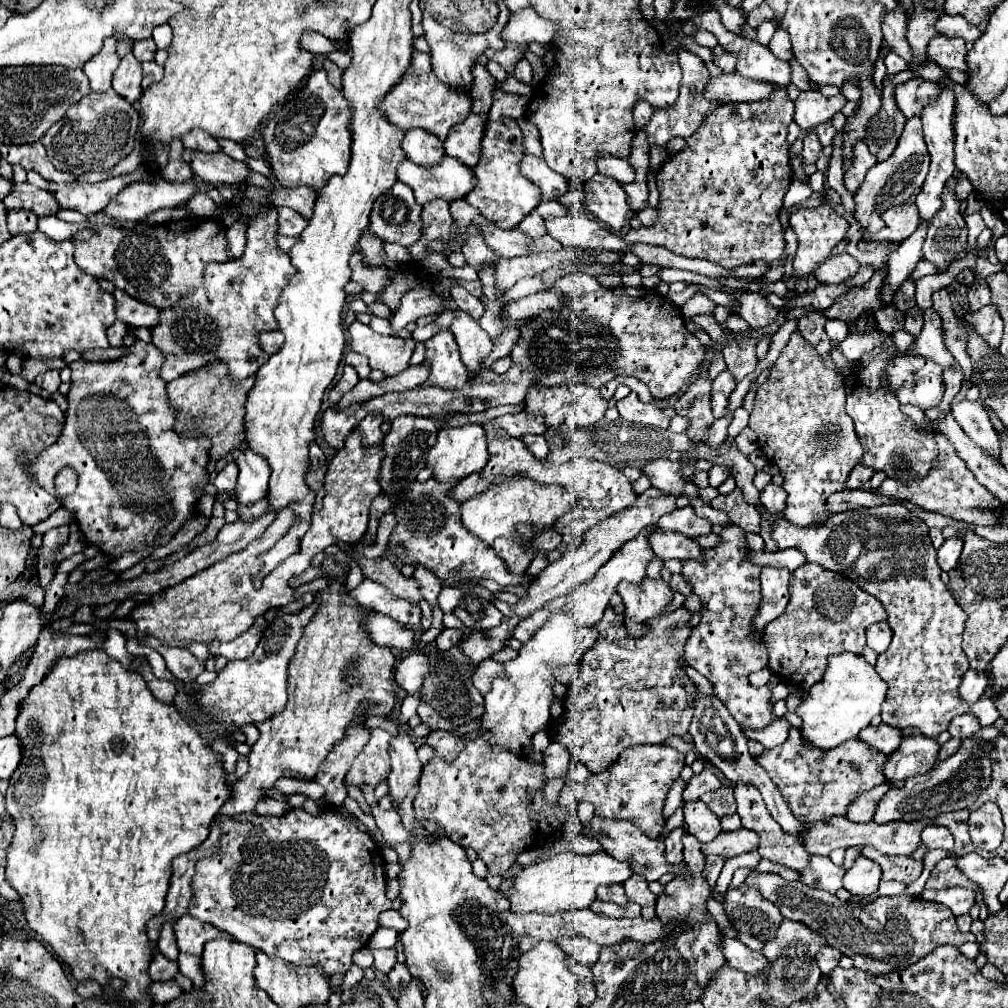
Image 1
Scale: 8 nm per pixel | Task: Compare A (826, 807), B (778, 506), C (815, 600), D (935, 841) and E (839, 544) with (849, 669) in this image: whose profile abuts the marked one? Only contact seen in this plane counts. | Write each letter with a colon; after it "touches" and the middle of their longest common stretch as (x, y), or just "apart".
A: touches (831, 748)
B: apart
C: touches (826, 667)
D: apart
E: touches (887, 687)

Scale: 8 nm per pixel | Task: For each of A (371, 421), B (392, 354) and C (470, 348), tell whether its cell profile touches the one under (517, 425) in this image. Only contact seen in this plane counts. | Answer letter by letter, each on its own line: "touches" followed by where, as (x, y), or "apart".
A: apart
B: apart
C: apart

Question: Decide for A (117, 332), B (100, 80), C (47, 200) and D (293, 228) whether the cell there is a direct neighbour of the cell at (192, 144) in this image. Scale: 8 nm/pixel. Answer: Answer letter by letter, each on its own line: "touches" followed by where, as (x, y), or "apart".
A: apart
B: apart
C: apart
D: apart

